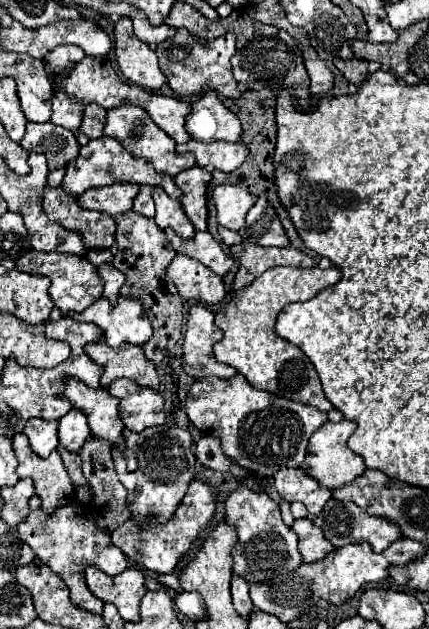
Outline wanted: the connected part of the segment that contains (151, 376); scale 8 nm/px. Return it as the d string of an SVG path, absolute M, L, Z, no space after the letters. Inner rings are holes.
M91 343L87 345L87 355L103 365L103 375L101 375L101 387L109 385L111 381L125 377L131 379L143 387L149 387L153 391L159 389L159 375L155 371L155 365L145 357L143 347L137 345L121 345L121 347L109 347L105 343Z

